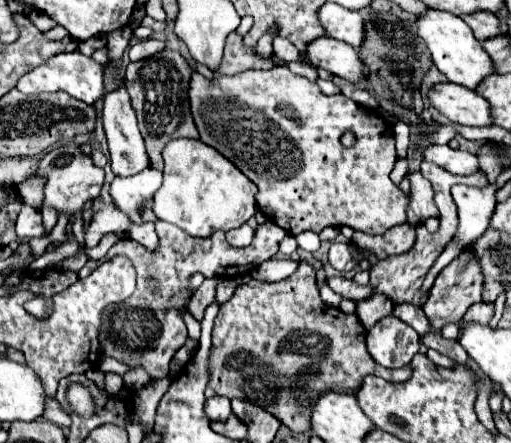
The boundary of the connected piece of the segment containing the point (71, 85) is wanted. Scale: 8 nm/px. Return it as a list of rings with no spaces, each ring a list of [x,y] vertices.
[[[70,52],[70,54],[58,54],[52,56],[48,62],[44,62],[42,66],[34,68],[32,72],[24,74],[16,88],[22,94],[38,94],[38,92],[68,92],[70,96],[84,100],[86,104],[94,104],[102,94],[104,94],[104,78],[102,78],[102,64],[94,62],[92,58],[86,58],[84,54]]]

